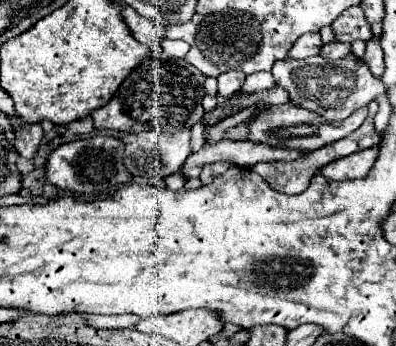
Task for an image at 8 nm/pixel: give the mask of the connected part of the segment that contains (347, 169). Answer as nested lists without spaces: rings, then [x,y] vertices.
[[[370,147],[370,149],[358,151],[358,153],[352,153],[348,157],[342,157],[342,159],[328,163],[326,167],[322,167],[320,173],[328,179],[334,179],[334,181],[360,179],[368,175],[376,157],[378,157],[378,149]]]

